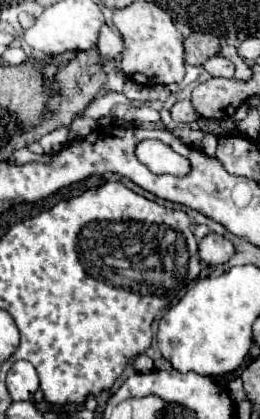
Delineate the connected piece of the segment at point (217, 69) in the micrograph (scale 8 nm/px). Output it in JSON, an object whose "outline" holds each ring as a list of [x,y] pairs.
{"outline":[[[214,55],[204,63],[204,69],[212,77],[234,77],[235,65],[230,59]]]}

